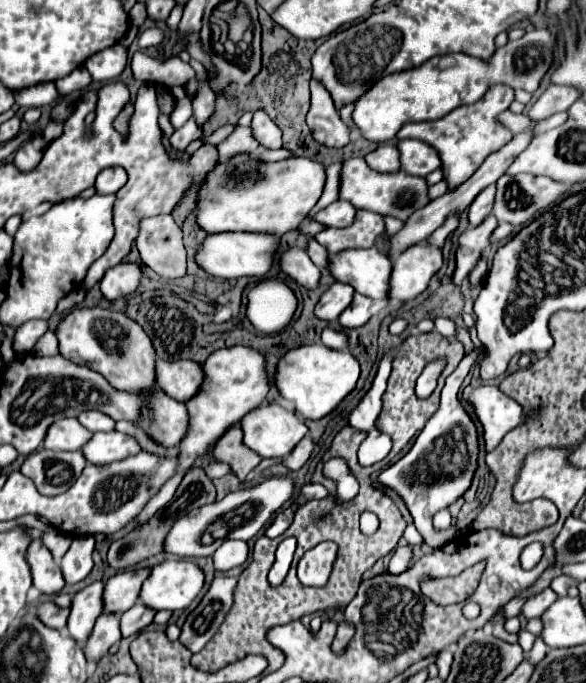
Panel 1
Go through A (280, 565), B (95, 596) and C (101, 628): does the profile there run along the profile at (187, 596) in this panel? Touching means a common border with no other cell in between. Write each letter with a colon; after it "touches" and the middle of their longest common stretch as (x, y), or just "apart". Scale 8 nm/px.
A: apart
B: apart
C: apart

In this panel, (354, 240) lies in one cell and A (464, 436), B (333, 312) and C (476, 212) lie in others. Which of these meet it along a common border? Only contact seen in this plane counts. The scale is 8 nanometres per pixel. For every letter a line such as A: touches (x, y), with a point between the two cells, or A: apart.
A: apart
B: apart
C: apart

